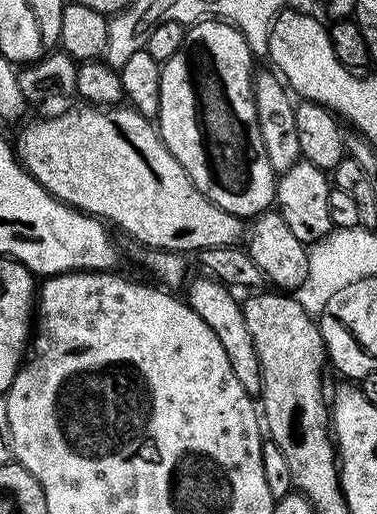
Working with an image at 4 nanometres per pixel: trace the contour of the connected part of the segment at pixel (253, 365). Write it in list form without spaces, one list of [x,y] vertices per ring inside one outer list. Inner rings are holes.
[[[213,276],[203,277],[189,279],[185,287],[187,290],[186,294],[184,293],[184,301],[190,305],[192,312],[200,316],[200,320],[204,320],[204,324],[208,324],[208,328],[212,328],[212,332],[216,332],[216,340],[224,344],[224,352],[228,355],[228,364],[232,364],[232,373],[236,376],[236,380],[240,380],[241,386],[251,396],[261,395],[260,360],[256,356],[256,344],[252,344],[252,332],[248,332],[248,324],[244,321],[242,302],[237,298],[238,294],[225,283],[219,282]]]

